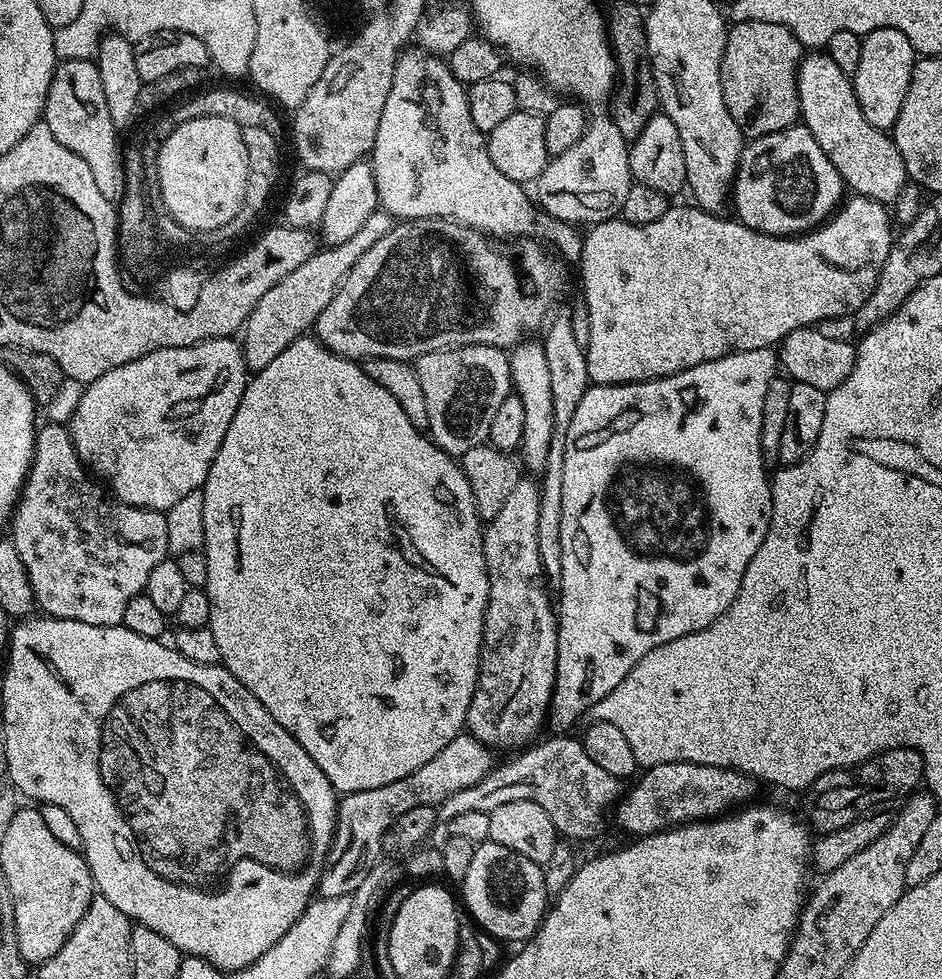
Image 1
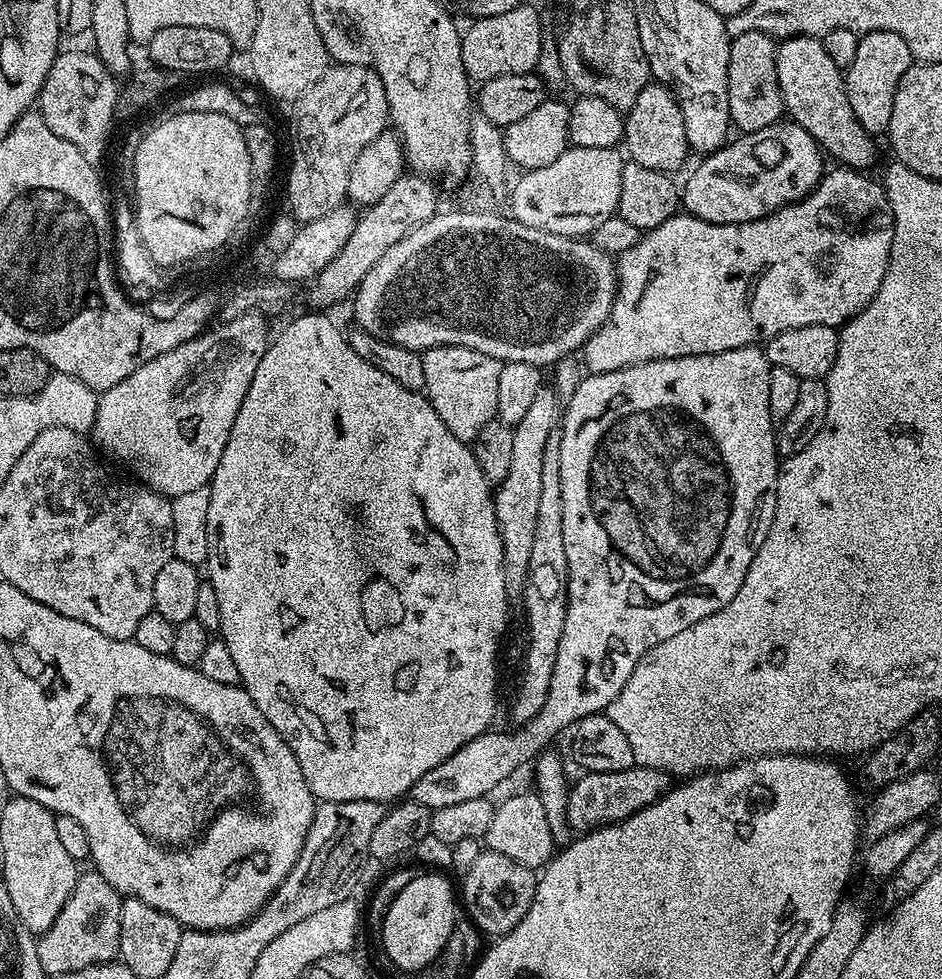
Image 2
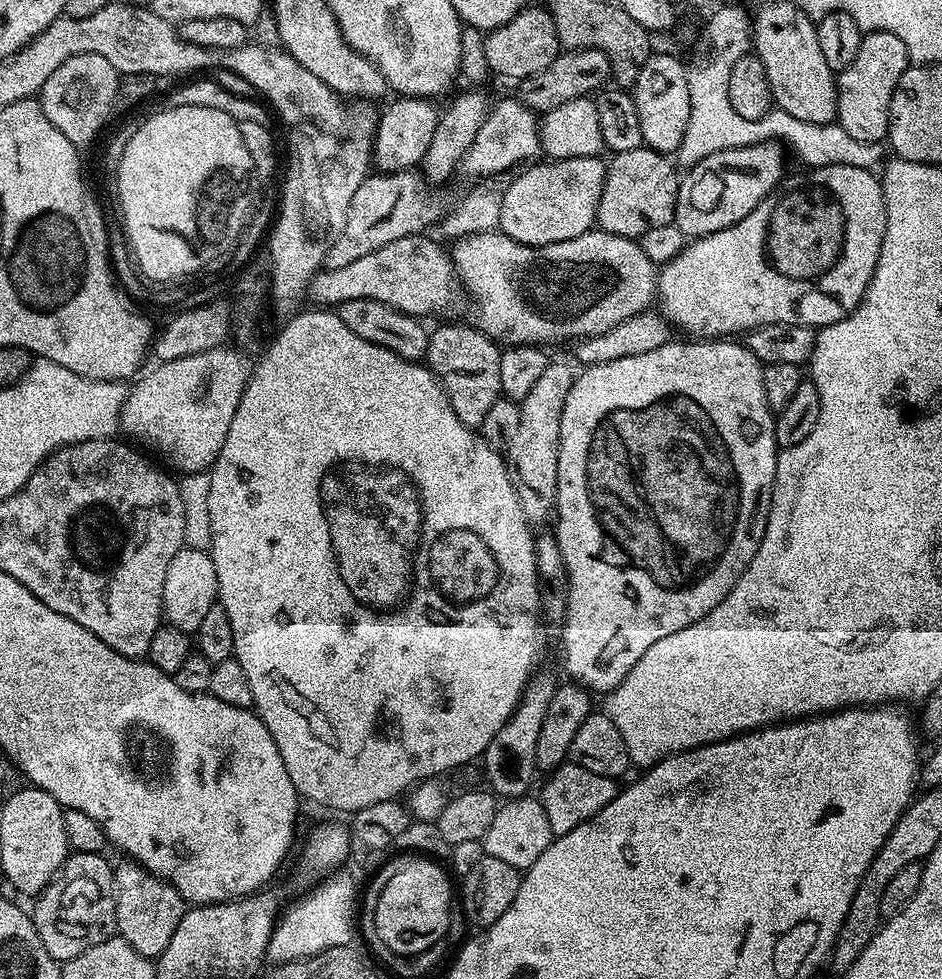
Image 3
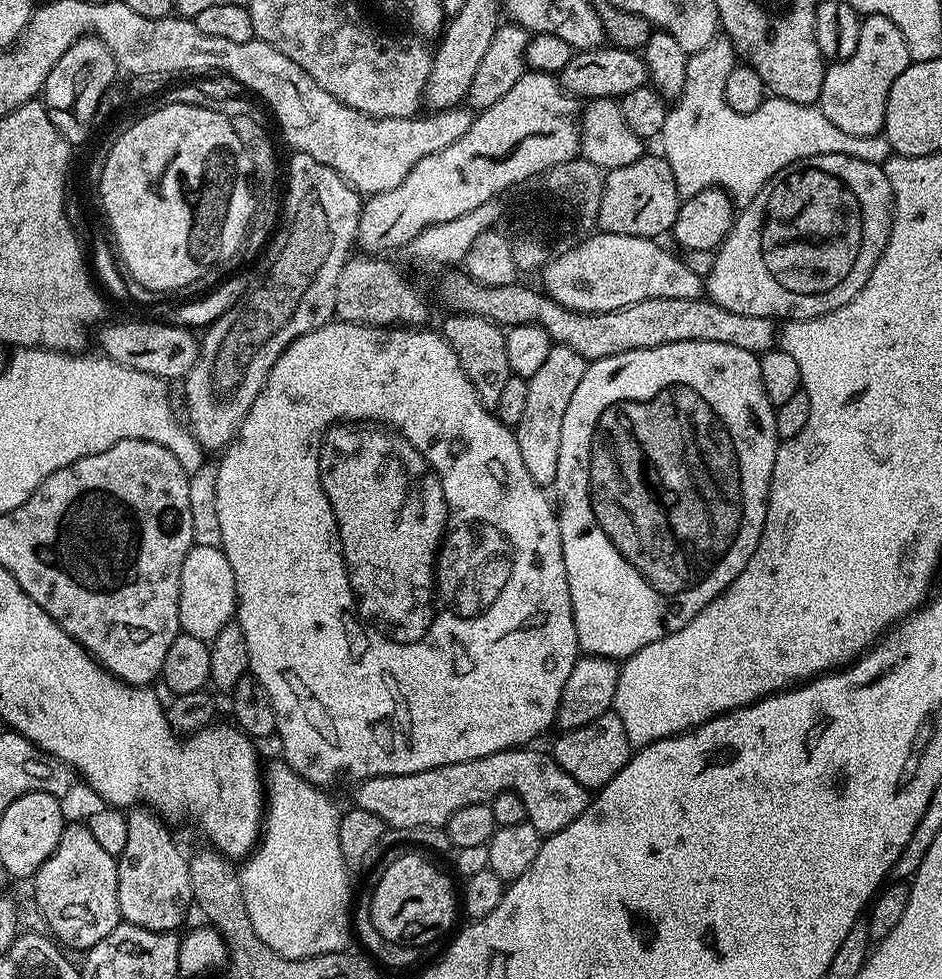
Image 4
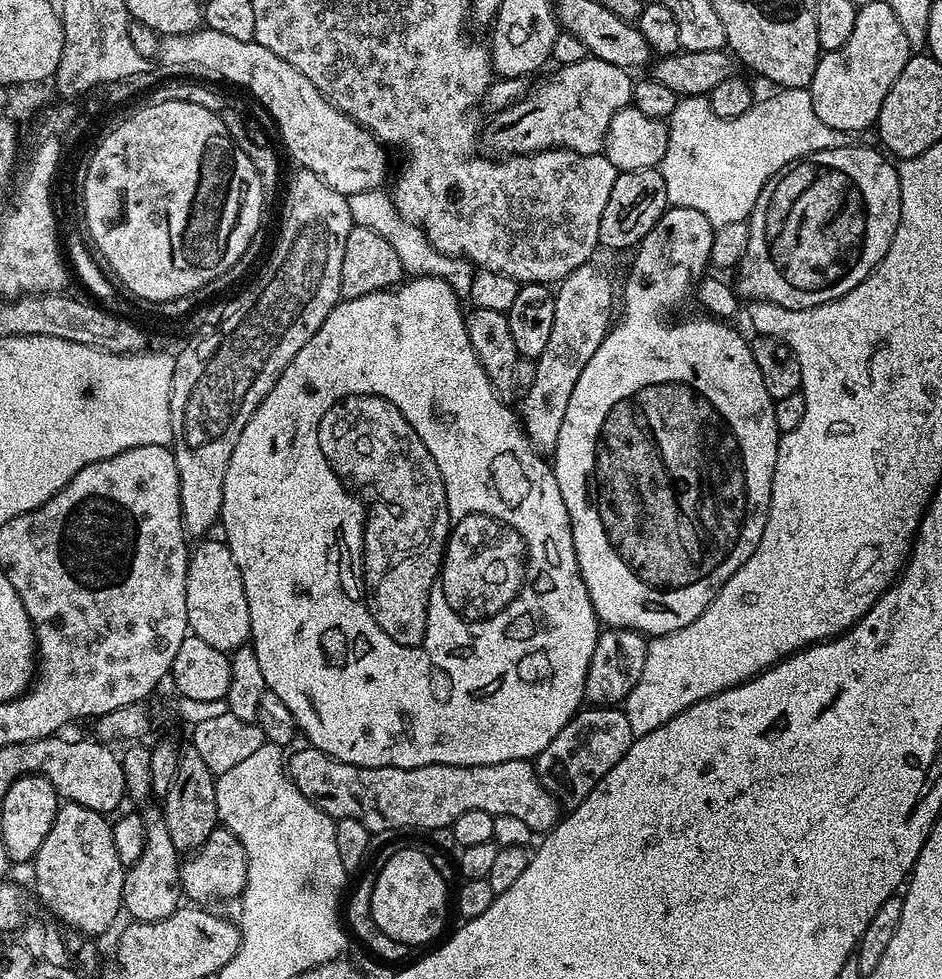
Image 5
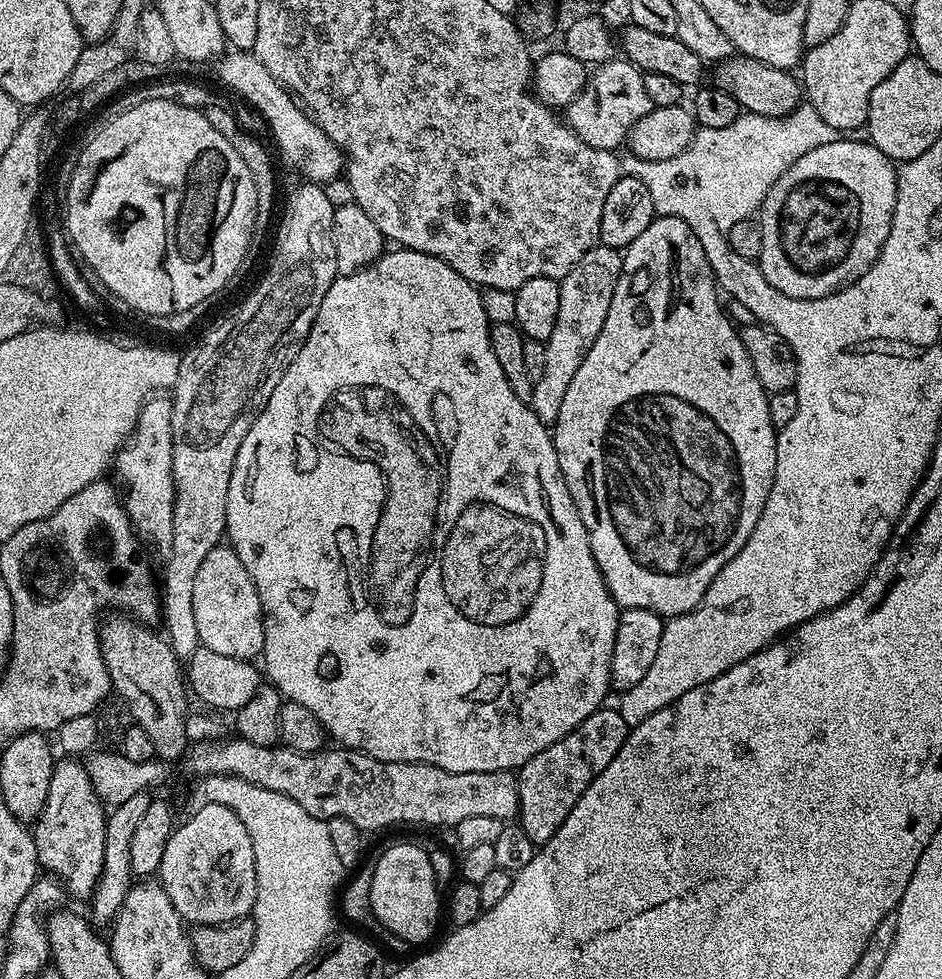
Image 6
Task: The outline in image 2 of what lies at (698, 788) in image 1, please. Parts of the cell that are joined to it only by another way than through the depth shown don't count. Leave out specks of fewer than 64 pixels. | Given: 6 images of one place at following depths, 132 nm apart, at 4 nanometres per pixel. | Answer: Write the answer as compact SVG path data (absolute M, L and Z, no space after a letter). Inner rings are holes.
M639 766L621 772L584 772L581 777L569 787L569 822L576 834L622 822L630 814L638 814L638 810L653 804L670 787L669 773Z

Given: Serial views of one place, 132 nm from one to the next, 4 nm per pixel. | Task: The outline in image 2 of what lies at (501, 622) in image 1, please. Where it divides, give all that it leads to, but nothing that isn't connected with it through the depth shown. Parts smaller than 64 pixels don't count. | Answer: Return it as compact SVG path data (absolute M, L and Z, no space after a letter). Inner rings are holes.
M545 386L538 390L534 403L526 409L522 422L512 429L514 447L512 447L510 471L506 478L495 489L496 517L500 523L500 537L504 547L504 577L508 583L509 593L520 594L528 583L528 567L530 566L530 545L534 542L534 530L538 526L538 502L542 498L542 462L546 458L546 442L552 432L557 431L562 420L562 401L556 394L555 388Z

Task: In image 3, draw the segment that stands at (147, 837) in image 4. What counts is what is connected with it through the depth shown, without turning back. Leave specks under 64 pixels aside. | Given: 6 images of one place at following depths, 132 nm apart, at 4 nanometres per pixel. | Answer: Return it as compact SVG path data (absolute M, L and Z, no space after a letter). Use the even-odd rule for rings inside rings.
M131 858L121 859L121 864L118 863L112 870L112 893L114 894L114 914L116 915L116 932L123 938L127 944L134 946L134 950L138 950L138 954L147 956L149 958L159 958L161 954L166 950L166 946L170 946L170 937L174 934L174 930L178 930L178 922L182 922L186 911L186 901L184 897L178 894L178 890L172 884L168 884L162 878L158 878L153 872L147 872L142 865L136 863Z

